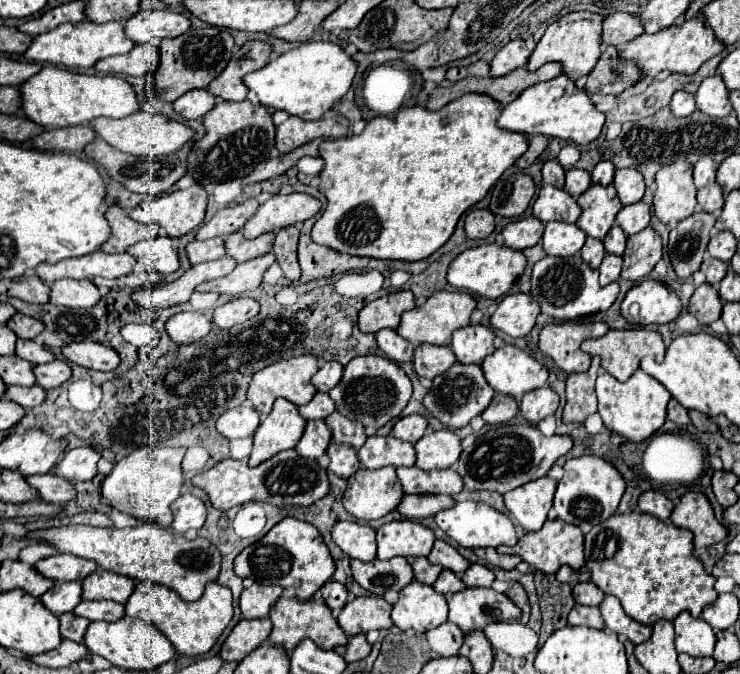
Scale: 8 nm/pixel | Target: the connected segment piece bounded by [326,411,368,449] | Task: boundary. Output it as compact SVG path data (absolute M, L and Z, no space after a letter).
M338 411L332 413L330 417L326 417L326 423L332 429L336 443L346 443L354 449L360 449L362 443L368 439L362 423L354 423L352 419L346 419L344 415L340 415Z

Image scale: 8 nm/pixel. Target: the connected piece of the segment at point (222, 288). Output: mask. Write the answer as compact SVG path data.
M274 253L262 255L260 259L250 259L248 263L236 265L236 269L232 273L228 273L226 277L222 277L222 279L202 283L200 287L196 287L196 291L212 291L212 293L230 295L230 297L236 297L236 295L240 295L244 291L252 291L262 283L264 271L274 261L276 261Z

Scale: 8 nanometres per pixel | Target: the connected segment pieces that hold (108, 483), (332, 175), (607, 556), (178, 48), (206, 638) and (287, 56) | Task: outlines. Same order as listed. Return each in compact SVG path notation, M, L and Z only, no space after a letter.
M138 447L128 457L120 459L114 471L102 483L102 495L112 501L112 507L128 513L136 519L158 523L162 527L172 525L172 511L170 505L180 495L184 477L182 477L182 459L186 449L172 449L172 447Z
M468 93L452 103L448 103L446 107L442 107L440 111L428 111L420 105L414 107L402 107L396 115L392 117L376 117L372 121L366 123L364 131L360 135L352 135L352 137L342 137L342 139L332 139L332 141L324 141L318 147L318 155L324 159L324 167L320 171L320 183L318 189L320 193L324 193L326 197L326 209L322 211L320 219L314 223L312 227L312 241L324 247L332 247L334 251L346 253L346 255L358 255L358 257L372 257L372 259L400 259L400 261L420 261L430 257L436 249L440 249L450 235L456 229L458 219L462 217L464 211L468 211L472 205L476 205L480 199L486 197L488 189L500 179L500 175L514 165L514 161L524 153L524 149L528 149L528 141L524 135L520 133L512 133L512 131L504 131L498 129L496 119L500 115L500 107L496 101L492 101L488 95L480 95L480 93Z
M632 511L598 523L586 533L584 553L588 557L586 567L592 571L592 583L606 595L618 597L624 611L642 625L654 625L660 619L672 621L680 611L700 617L702 609L718 597L714 589L716 579L692 555L692 533L672 523L666 525L648 513Z
M204 27L204 29L190 29L180 37L162 39L160 51L160 65L154 73L154 93L160 101L176 101L184 93L192 89L206 89L216 75L224 71L230 61L234 47L234 39L226 29L220 27Z
M140 581L136 583L134 593L126 601L126 615L156 625L172 641L178 655L190 655L190 657L204 655L212 649L212 645L218 641L218 637L222 635L222 631L226 629L226 625L234 615L232 593L220 583L208 583L204 595L198 601L186 603L172 589L164 585Z
M310 41L266 63L260 71L244 75L244 85L258 95L264 107L282 109L304 121L318 121L350 89L354 75L356 61L340 45Z

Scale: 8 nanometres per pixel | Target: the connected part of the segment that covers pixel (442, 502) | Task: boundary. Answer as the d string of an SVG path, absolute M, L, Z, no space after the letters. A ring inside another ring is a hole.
M404 495L398 511L408 519L424 519L434 517L438 511L454 507L454 499L448 495Z

